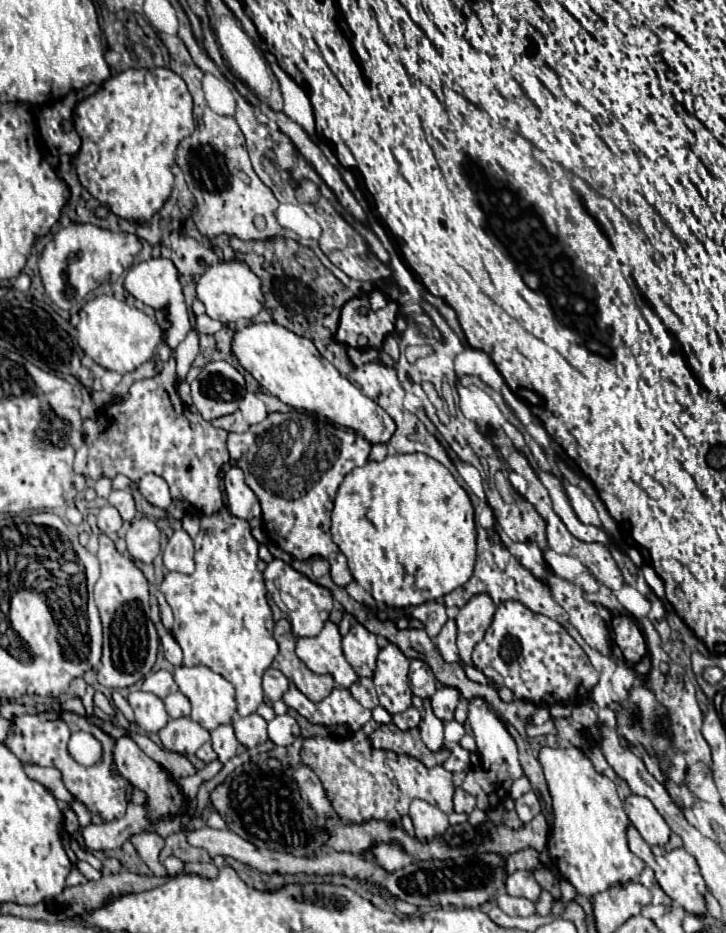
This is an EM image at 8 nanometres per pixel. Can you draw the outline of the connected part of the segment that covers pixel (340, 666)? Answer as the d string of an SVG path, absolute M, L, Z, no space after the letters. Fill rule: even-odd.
M327 621L317 637L297 637L297 657L319 675L333 675L341 687L349 687L357 681L353 667L347 663L341 651L339 627Z

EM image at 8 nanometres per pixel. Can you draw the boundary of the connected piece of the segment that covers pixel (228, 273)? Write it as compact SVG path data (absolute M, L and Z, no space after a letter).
M223 261L211 265L197 281L197 297L203 301L207 315L221 323L245 321L255 317L263 309L261 279L245 263L239 261Z

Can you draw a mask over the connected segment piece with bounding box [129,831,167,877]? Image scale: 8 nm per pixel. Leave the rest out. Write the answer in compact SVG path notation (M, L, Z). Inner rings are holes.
M143 831L143 833L137 833L133 837L129 837L129 841L133 843L133 847L137 849L137 853L141 855L141 859L149 865L149 869L157 875L157 877L165 877L165 867L161 865L159 861L159 853L163 849L163 839L157 835L157 833L151 833L151 831Z

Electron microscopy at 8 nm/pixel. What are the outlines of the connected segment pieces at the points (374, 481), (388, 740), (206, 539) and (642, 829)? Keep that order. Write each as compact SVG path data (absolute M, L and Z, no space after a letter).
M393 453L383 461L369 461L353 469L339 487L331 519L333 541L347 557L353 579L373 595L377 605L399 609L435 601L473 575L477 557L473 505L449 469L425 453Z
M395 723L389 725L381 725L373 735L371 735L371 743L375 749L389 749L395 751L399 755L411 755L417 757L423 765L427 767L435 767L441 765L447 757L449 757L449 749L439 749L437 753L429 751L425 747L425 743L419 737L419 729L407 729L401 731Z
M227 505L217 513L201 517L201 529L195 537L195 571L191 575L167 573L159 585L167 603L173 609L175 625L171 629L175 641L183 649L183 663L203 665L233 683L237 691L237 711L241 717L251 715L263 703L261 677L265 669L271 667L277 655L277 641L273 639L273 611L267 601L267 589L263 583L263 573L257 569L257 549L259 543L251 535L251 527L245 519L235 517Z
M629 795L625 799L625 811L635 829L649 845L665 845L669 841L671 829L647 797Z

